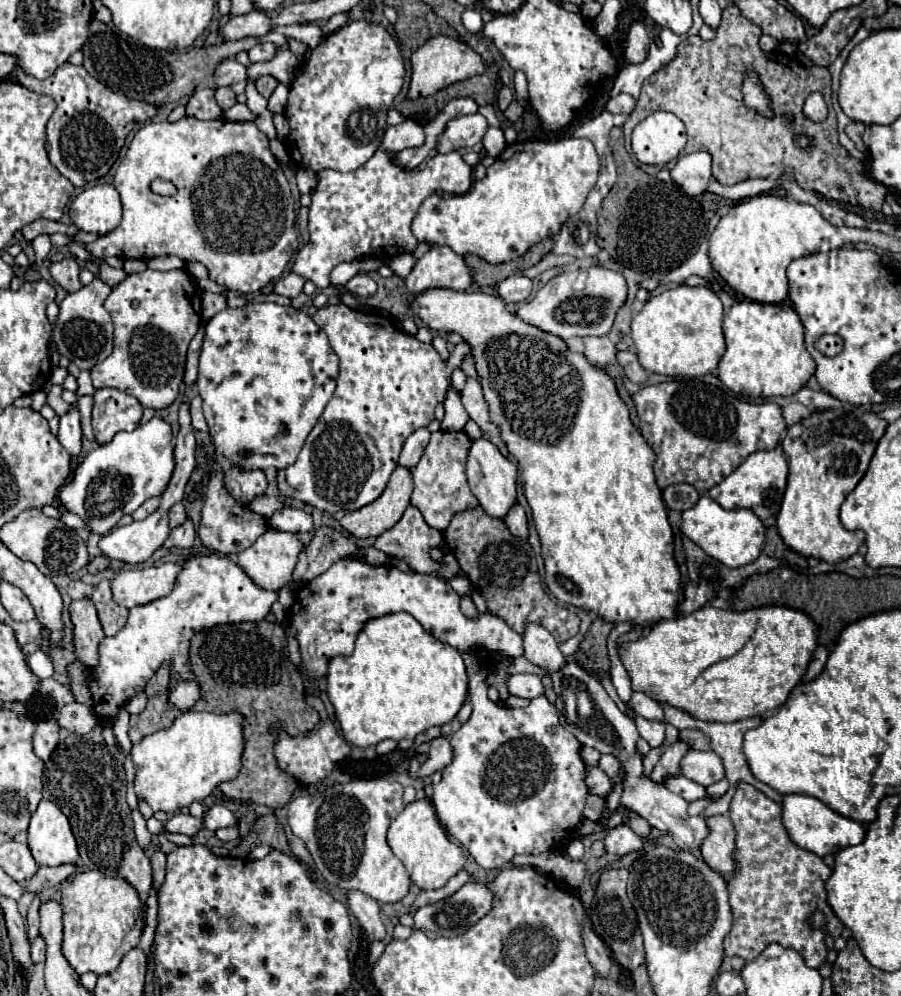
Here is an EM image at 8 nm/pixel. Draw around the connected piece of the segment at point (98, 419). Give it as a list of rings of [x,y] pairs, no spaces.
[[[96,389],[92,407],[92,429],[100,445],[108,443],[118,431],[132,431],[142,417],[142,405],[136,397],[120,389]]]

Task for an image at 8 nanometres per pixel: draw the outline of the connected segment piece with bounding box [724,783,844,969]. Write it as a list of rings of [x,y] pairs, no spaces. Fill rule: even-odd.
[[[740,783],[730,803],[730,819],[736,827],[736,851],[732,855],[736,871],[728,879],[734,923],[724,939],[724,955],[754,961],[768,945],[778,943],[784,949],[798,951],[808,967],[818,969],[828,953],[824,935],[842,935],[844,931],[844,925],[826,903],[824,883],[832,871],[818,855],[790,841],[780,813],[778,803],[746,783]],[[816,911],[826,917],[826,929],[822,933],[810,921]]]

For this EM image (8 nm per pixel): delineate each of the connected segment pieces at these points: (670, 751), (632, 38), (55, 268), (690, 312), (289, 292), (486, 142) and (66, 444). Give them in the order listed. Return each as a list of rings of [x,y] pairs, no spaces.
[[[680,739],[676,743],[668,745],[662,751],[662,755],[660,755],[660,759],[658,759],[658,763],[656,763],[654,771],[652,771],[652,781],[664,785],[664,779],[680,775],[680,771],[682,771],[680,761],[684,759],[684,755],[688,751],[690,751],[690,745],[686,741],[680,741]]]
[[[640,21],[632,23],[628,37],[626,37],[626,49],[624,49],[626,61],[628,63],[644,61],[648,55],[648,43],[650,43],[650,37],[648,37],[644,23],[640,23]]]
[[[68,257],[60,263],[50,263],[50,275],[52,279],[62,287],[66,289],[68,293],[74,293],[74,291],[80,291],[80,281],[78,281],[78,273],[80,273],[80,267],[78,263]]]
[[[678,287],[664,291],[646,301],[642,311],[632,319],[632,339],[638,347],[638,359],[646,371],[668,375],[668,377],[702,377],[712,373],[724,351],[724,335],[722,335],[722,303],[716,293],[708,287]]]
[[[290,273],[290,275],[286,275],[284,279],[280,279],[280,281],[274,285],[274,293],[286,295],[286,297],[294,299],[294,297],[298,297],[298,295],[302,293],[304,283],[306,283],[304,277],[300,277],[300,275],[296,275],[296,273]]]
[[[488,127],[486,135],[484,135],[484,139],[482,139],[482,145],[484,145],[484,151],[486,151],[490,157],[498,157],[498,155],[502,153],[502,149],[506,147],[502,129],[498,129],[498,127]]]
[[[78,403],[72,405],[72,409],[60,417],[60,431],[58,431],[58,441],[60,445],[76,457],[82,449],[82,431],[80,431],[80,411]]]

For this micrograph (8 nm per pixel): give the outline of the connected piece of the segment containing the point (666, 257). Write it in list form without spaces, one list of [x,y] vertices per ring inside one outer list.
[[[620,127],[610,131],[610,149],[618,167],[618,181],[608,193],[608,199],[604,199],[598,215],[600,247],[606,249],[616,263],[650,277],[674,273],[674,281],[684,281],[690,275],[714,281],[708,253],[694,253],[694,249],[712,235],[710,215],[704,215],[698,197],[688,197],[674,183],[662,183],[656,177],[650,179],[640,171],[624,149],[624,133]]]

